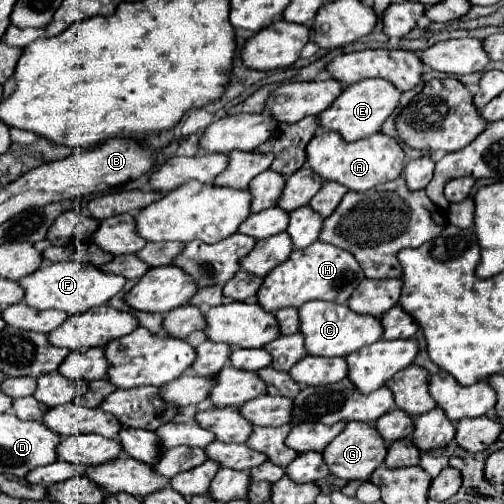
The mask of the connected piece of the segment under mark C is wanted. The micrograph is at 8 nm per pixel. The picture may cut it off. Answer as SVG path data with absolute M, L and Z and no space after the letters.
M305 303L305 307L299 307L299 319L301 319L301 333L305 335L305 347L309 355L321 355L321 357L345 357L369 343L375 343L383 335L381 319L373 315L361 315L349 309L347 305L339 303Z

